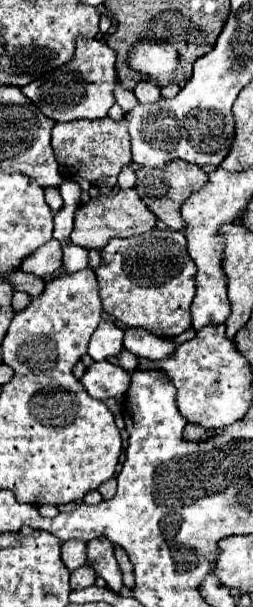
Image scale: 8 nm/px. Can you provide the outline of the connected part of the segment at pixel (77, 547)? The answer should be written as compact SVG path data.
M78 539L62 543L62 561L70 571L86 565L86 543Z

